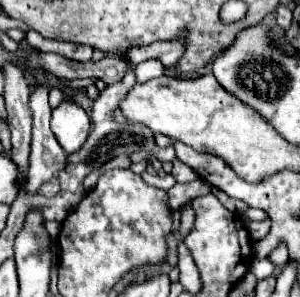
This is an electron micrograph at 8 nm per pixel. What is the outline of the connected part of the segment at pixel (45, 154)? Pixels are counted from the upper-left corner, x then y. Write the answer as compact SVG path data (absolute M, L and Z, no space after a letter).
M38 85L30 95L32 109L32 149L28 165L28 185L26 191L32 195L36 189L50 181L62 167L66 167L66 153L58 145L54 133L50 131L50 105L48 105L48 85Z

